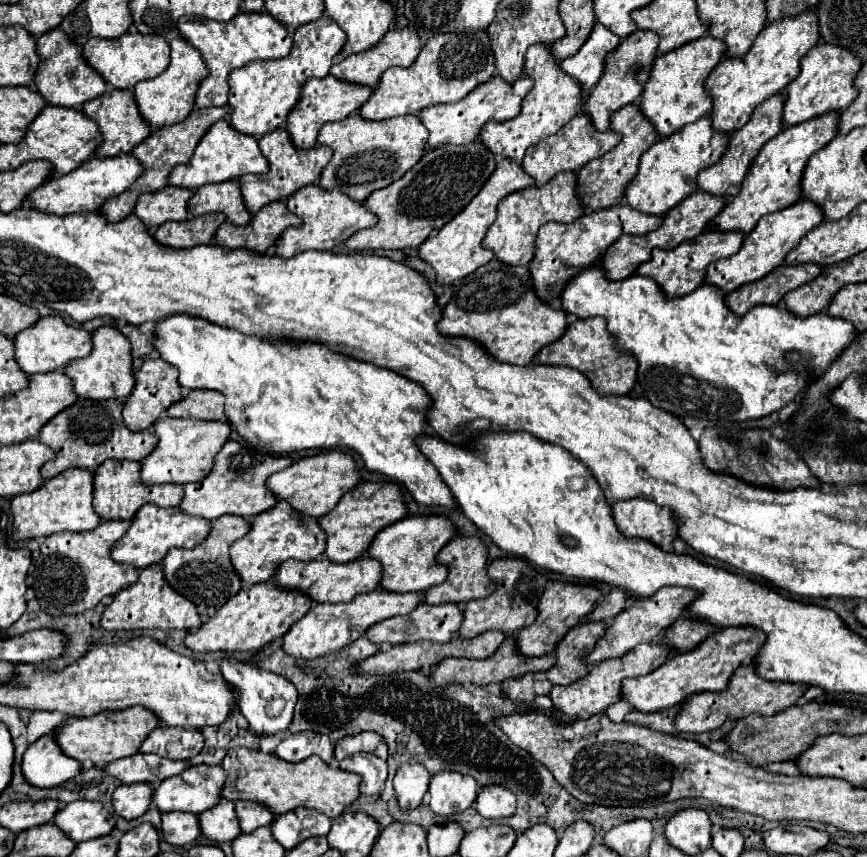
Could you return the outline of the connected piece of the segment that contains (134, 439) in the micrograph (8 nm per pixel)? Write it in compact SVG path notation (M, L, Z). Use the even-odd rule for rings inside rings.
M78 399L78 403L64 409L50 423L46 423L38 439L54 449L56 459L48 461L42 467L42 477L52 479L70 467L82 467L94 471L106 459L134 459L134 461L146 459L148 453L156 447L158 437L154 435L152 429L146 429L142 433L132 433L124 425L122 405L124 403L116 399L108 399L108 401Z

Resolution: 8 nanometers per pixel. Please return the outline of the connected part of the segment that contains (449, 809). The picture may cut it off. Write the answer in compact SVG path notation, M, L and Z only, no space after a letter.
M440 771L432 775L428 795L428 805L434 813L452 815L456 811L468 809L474 803L478 795L478 783L470 775Z

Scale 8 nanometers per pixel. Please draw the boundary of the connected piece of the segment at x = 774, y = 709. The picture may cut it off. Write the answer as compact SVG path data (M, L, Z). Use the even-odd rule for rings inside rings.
M748 663L748 665L738 667L738 671L732 675L732 679L724 691L700 693L700 695L692 695L690 699L686 699L686 703L680 711L680 719L676 719L676 727L678 727L678 731L684 731L684 733L706 733L706 731L720 729L726 723L734 723L750 713L776 715L776 713L796 705L796 701L806 691L808 691L808 685L802 685L802 683L766 681L756 675L754 663Z

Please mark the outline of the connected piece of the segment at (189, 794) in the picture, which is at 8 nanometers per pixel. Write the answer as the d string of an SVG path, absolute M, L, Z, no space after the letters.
M192 765L186 771L182 771L180 775L168 777L160 783L158 789L154 789L154 803L162 813L168 811L190 811L190 813L202 813L214 805L218 805L218 801L222 799L222 787L226 783L226 773L220 765Z

